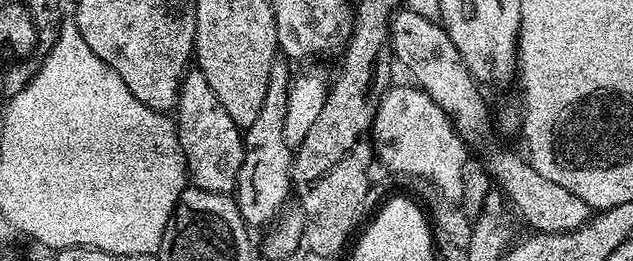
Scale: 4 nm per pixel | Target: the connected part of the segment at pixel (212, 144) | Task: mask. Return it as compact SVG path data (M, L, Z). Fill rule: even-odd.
M197 67L188 68L179 83L178 113L179 142L187 160L190 184L205 191L234 194L243 162L243 133L237 123L229 119L229 114L225 112L225 107L221 107L213 87L209 87L205 75Z

